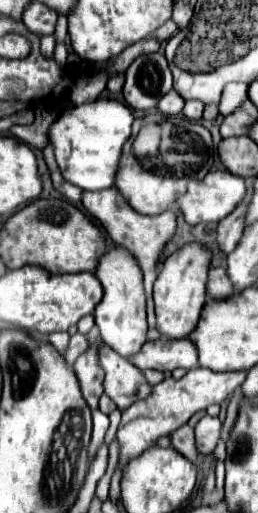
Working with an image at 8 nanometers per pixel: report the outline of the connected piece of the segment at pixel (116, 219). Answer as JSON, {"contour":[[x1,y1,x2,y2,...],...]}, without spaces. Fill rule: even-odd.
{"contour":[[108,188,108,190,100,190,100,192,84,192,82,204,106,228,106,232,118,246,128,248,136,256,136,260,144,272,144,290,146,290,146,300,148,300,148,326,154,328,156,322,154,322,154,304,152,304,152,284,158,276,156,260,158,260,164,244,172,238,172,234,176,230,176,214,172,210,166,210,164,214,158,214,158,216,142,216,124,200,120,190,116,190,116,188]]}

